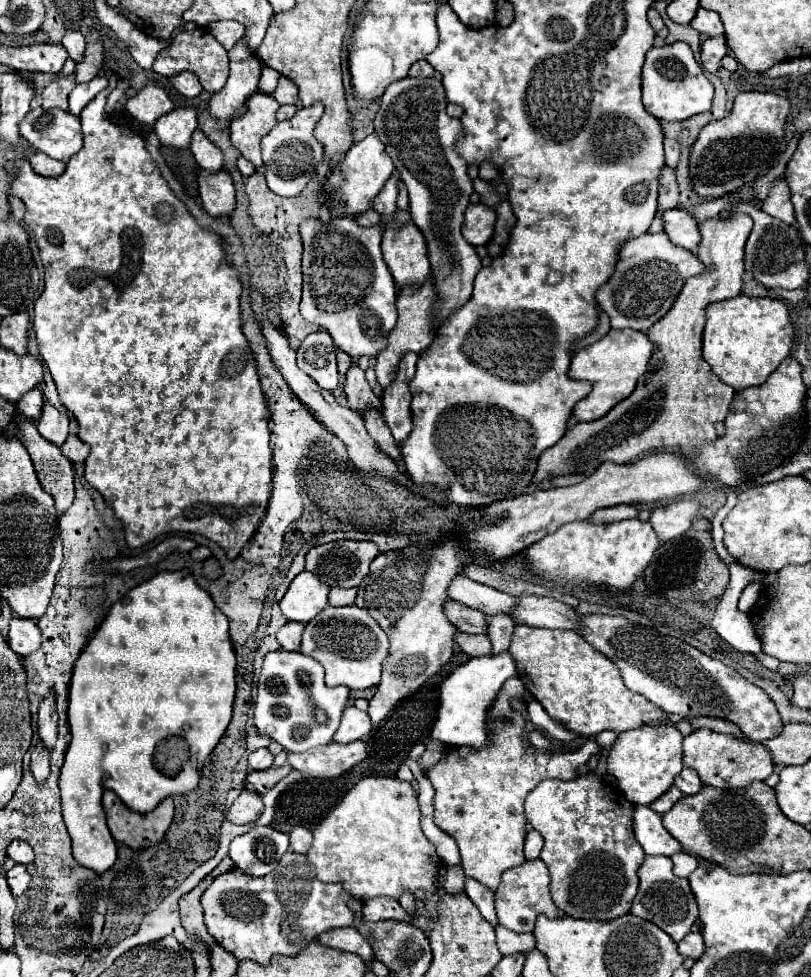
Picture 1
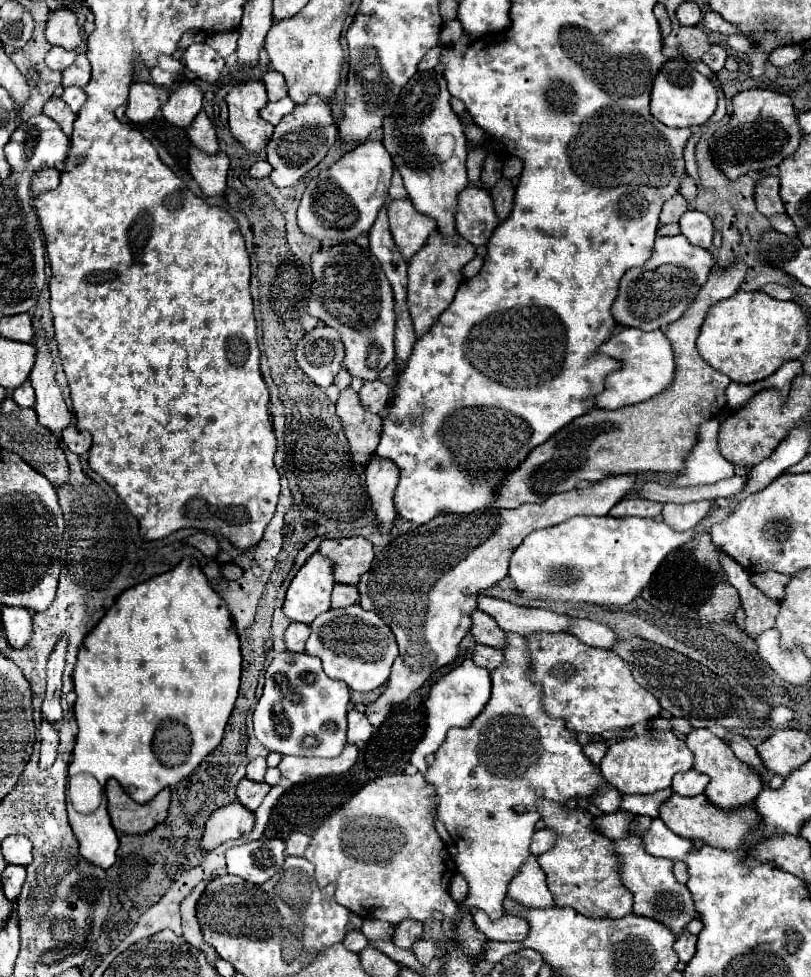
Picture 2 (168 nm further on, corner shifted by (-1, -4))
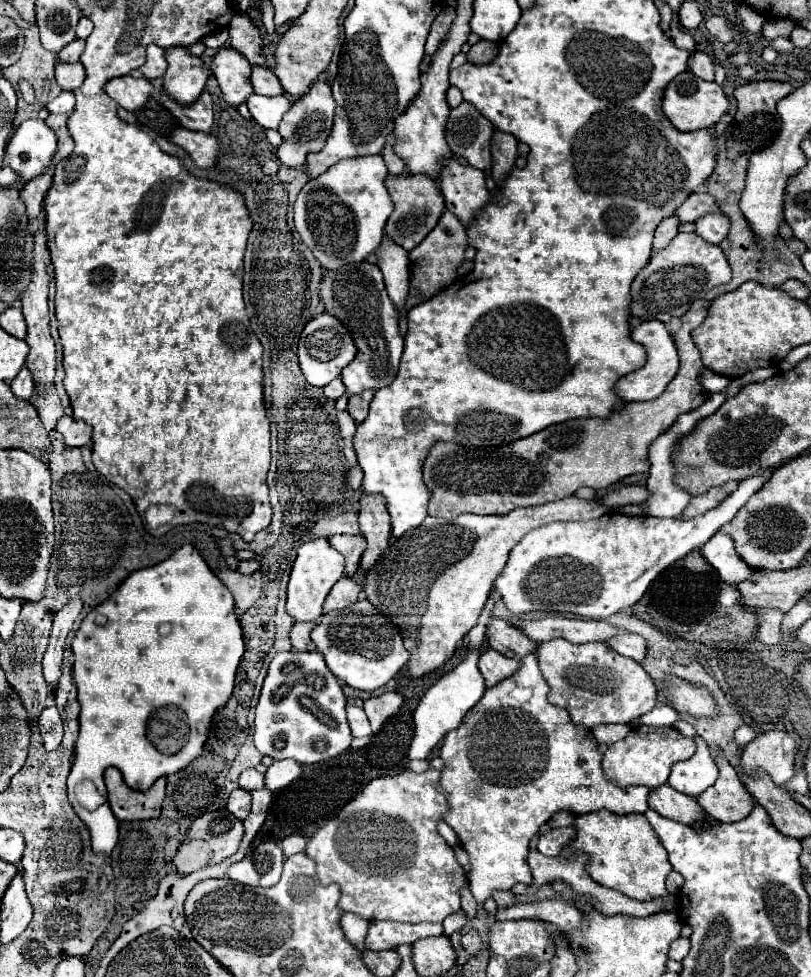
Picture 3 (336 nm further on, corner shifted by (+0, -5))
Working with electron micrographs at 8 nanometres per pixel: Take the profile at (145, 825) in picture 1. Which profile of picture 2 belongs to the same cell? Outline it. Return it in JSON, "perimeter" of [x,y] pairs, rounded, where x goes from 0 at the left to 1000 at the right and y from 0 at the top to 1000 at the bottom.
{"perimeter":[[[136,797],[131,801],[131,816],[138,846],[145,853],[182,853],[207,834],[210,808],[197,810],[190,818],[173,824],[143,801],[143,797]]]}

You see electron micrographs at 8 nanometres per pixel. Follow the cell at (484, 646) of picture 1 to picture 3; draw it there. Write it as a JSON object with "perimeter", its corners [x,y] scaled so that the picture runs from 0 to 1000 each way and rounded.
{"perimeter":[[[605,663],[598,665],[591,673],[591,686],[593,686],[600,702],[610,702],[615,696],[630,692],[630,688],[635,688],[635,684],[640,684],[637,673],[625,673]]]}

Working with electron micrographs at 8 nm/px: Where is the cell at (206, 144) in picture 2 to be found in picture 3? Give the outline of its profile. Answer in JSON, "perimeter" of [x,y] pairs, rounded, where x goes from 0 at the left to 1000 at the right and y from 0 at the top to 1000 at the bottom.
{"perimeter":[[[250,94],[245,98],[245,102],[231,111],[211,104],[203,98],[203,108],[223,125],[226,131],[238,133],[238,135],[260,135],[260,131],[263,131],[263,104],[260,104],[258,94]]]}

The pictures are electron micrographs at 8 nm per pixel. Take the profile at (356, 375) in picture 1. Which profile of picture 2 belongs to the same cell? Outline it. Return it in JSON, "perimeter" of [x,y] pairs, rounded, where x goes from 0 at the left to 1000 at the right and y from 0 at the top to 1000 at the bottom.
{"perimeter":[[[432,396],[419,402],[419,408],[414,412],[414,425],[419,427],[424,445],[429,449],[434,472],[444,478],[451,478],[469,449],[469,425],[454,423],[444,412],[441,402],[436,402]]]}

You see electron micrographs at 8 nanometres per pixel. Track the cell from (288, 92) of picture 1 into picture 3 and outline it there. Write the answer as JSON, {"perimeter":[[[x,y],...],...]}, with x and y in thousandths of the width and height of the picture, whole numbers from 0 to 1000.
{"perimeter":[[[312,68],[309,86],[312,86],[312,92],[317,96],[324,96],[324,98],[349,96],[349,88],[346,88],[344,80],[332,70],[324,70],[324,68]]]}

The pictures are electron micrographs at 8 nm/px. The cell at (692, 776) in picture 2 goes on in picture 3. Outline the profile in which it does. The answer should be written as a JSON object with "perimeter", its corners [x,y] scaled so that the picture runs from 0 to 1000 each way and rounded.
{"perimeter":[[[857,753],[857,759],[859,770],[850,778],[832,782],[825,794],[827,807],[855,817],[867,813],[884,798],[884,784],[874,772],[872,759],[864,753]]]}

